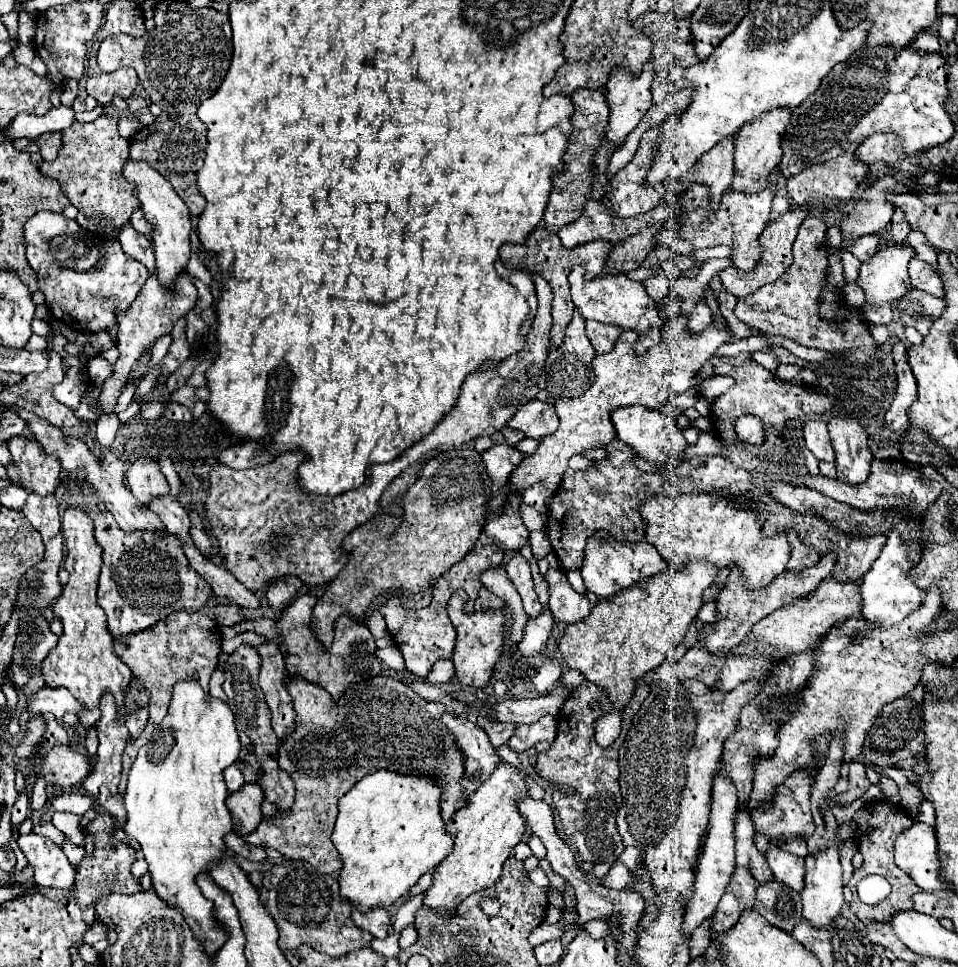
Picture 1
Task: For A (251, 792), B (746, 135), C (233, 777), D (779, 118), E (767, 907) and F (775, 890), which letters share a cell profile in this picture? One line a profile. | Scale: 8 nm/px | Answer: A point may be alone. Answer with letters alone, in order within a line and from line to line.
A
B D
C
E F

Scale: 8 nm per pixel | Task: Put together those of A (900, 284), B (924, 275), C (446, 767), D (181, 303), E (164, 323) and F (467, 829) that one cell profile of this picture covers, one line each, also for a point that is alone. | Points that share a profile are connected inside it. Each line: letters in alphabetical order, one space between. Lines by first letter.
A
B
C
D E
F

